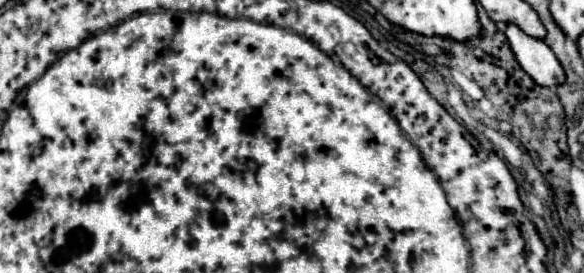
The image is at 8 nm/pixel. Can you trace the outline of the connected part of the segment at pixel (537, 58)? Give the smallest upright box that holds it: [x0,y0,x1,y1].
[505,24,565,86]

